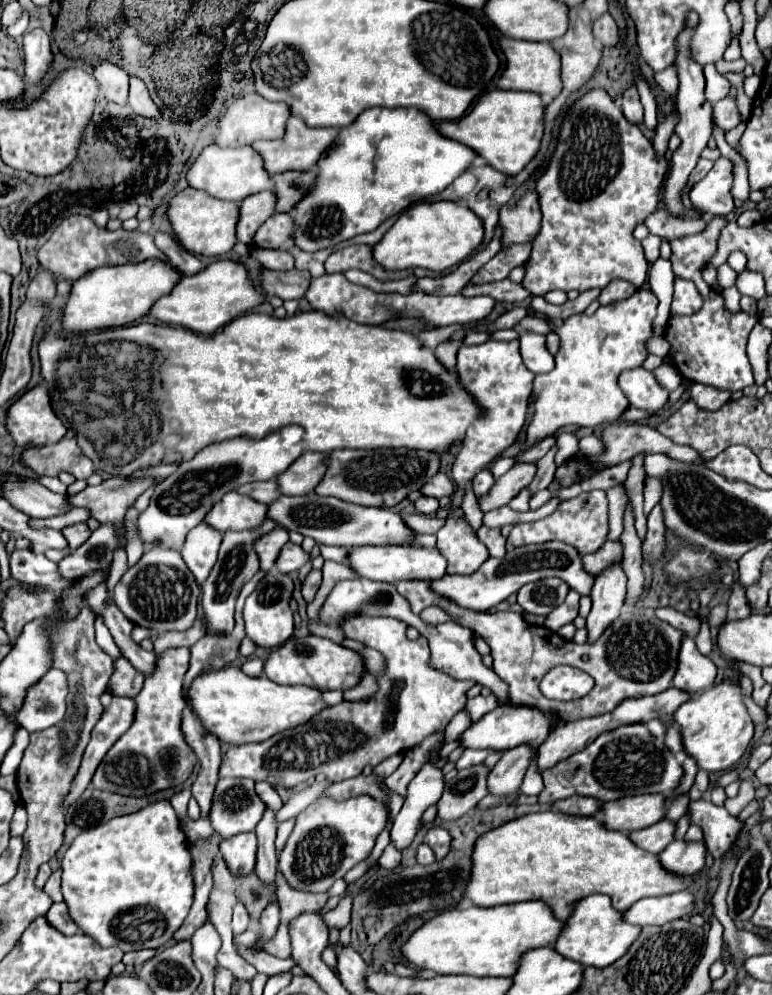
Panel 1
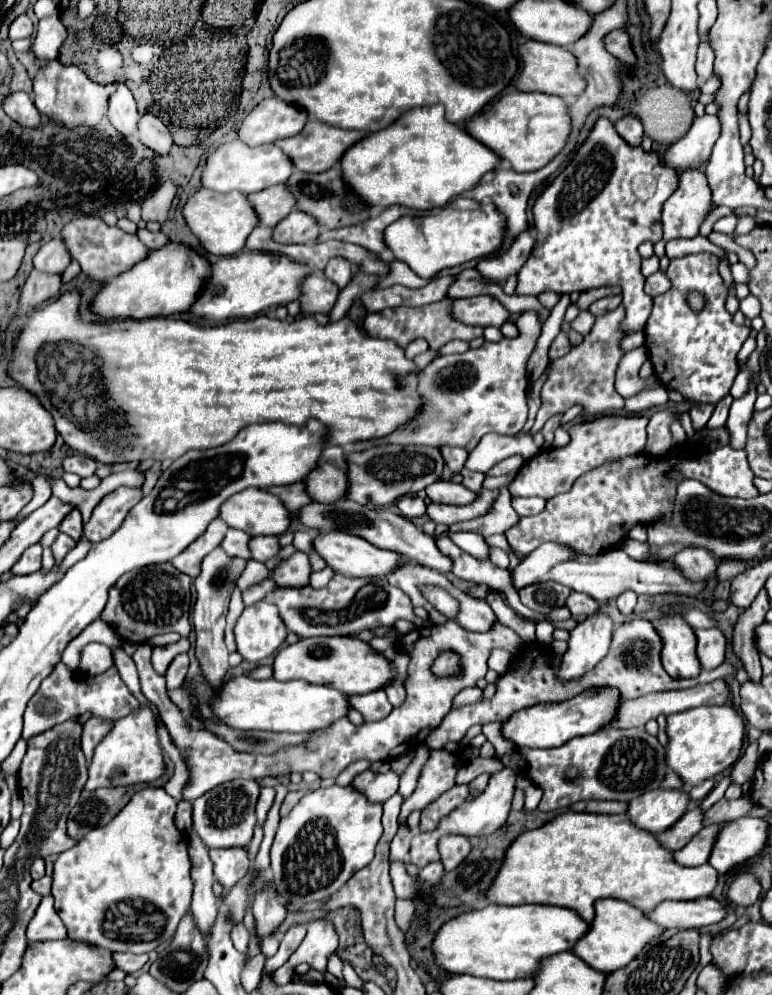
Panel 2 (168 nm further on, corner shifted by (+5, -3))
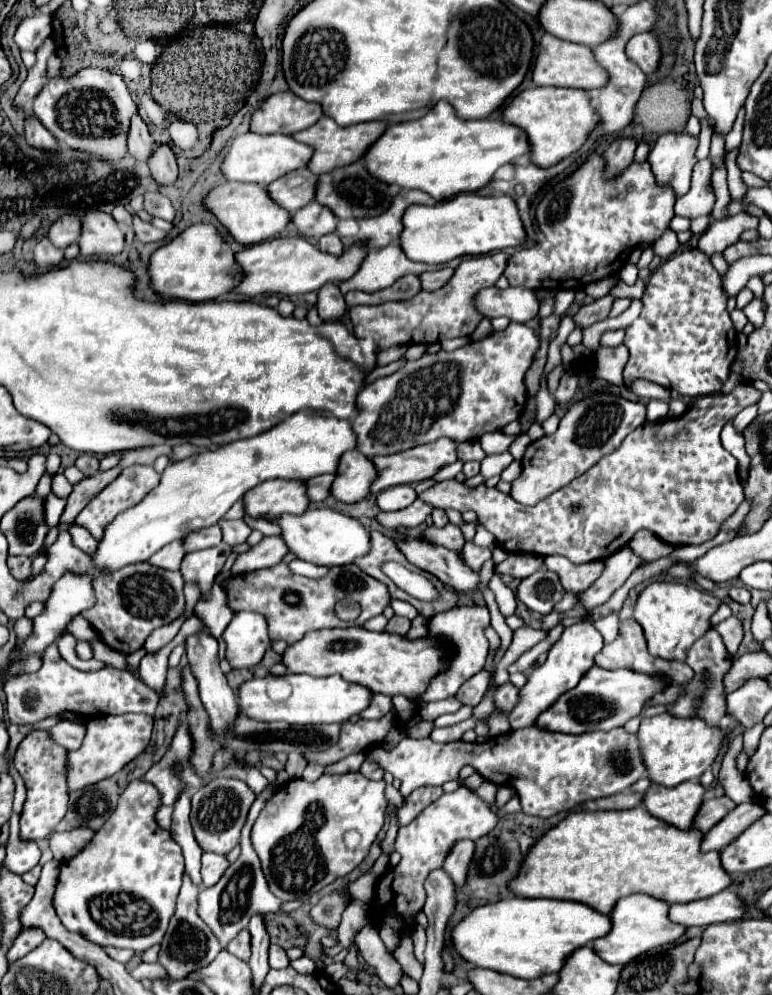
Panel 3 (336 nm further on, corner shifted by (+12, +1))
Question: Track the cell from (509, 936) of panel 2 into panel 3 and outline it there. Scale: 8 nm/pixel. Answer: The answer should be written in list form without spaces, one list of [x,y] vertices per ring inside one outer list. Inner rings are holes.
[[[513,897],[477,907],[453,929],[457,953],[475,967],[503,971],[521,979],[559,973],[565,959],[579,947],[607,935],[611,919],[577,901]]]

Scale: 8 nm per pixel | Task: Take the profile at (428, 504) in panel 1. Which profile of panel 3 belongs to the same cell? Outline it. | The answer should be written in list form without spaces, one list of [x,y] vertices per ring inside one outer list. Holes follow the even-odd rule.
[[[399,485],[399,487],[389,487],[387,491],[379,491],[377,495],[377,507],[381,511],[399,511],[409,507],[417,499],[417,493],[413,485]]]

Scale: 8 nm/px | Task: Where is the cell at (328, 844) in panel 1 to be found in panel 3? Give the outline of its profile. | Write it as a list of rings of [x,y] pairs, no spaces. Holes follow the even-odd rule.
[[[361,773],[321,775],[317,781],[289,779],[285,785],[281,785],[267,801],[251,831],[253,849],[261,859],[263,873],[273,895],[281,901],[307,901],[337,877],[351,873],[367,857],[371,843],[377,839],[377,833],[385,823],[387,799],[383,791],[385,781],[371,781]]]

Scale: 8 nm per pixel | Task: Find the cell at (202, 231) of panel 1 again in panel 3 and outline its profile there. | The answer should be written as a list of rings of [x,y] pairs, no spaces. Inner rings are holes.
[[[227,181],[211,191],[211,195],[205,199],[207,209],[219,219],[223,227],[233,235],[235,241],[243,245],[261,243],[265,239],[271,239],[287,229],[291,223],[291,213],[283,207],[279,207],[267,193],[265,187],[257,183],[239,183],[239,181]]]

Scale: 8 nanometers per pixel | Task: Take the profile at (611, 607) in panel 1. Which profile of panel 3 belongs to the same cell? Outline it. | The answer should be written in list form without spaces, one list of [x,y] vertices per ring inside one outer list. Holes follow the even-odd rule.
[[[575,623],[571,627],[567,627],[561,635],[561,639],[553,645],[553,649],[549,651],[547,661],[537,667],[537,671],[527,679],[527,683],[519,689],[519,701],[517,705],[511,709],[509,713],[509,725],[511,729],[525,729],[535,725],[537,717],[549,709],[559,695],[563,695],[565,691],[573,689],[579,679],[595,665],[595,655],[601,651],[603,647],[603,637],[601,633],[593,627],[593,623]]]

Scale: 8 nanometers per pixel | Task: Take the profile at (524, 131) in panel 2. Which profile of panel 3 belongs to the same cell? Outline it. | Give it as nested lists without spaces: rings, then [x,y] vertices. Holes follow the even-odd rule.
[[[531,87],[511,99],[503,111],[505,121],[517,125],[529,135],[531,159],[539,167],[551,167],[583,147],[589,133],[601,123],[587,91],[561,87]]]

